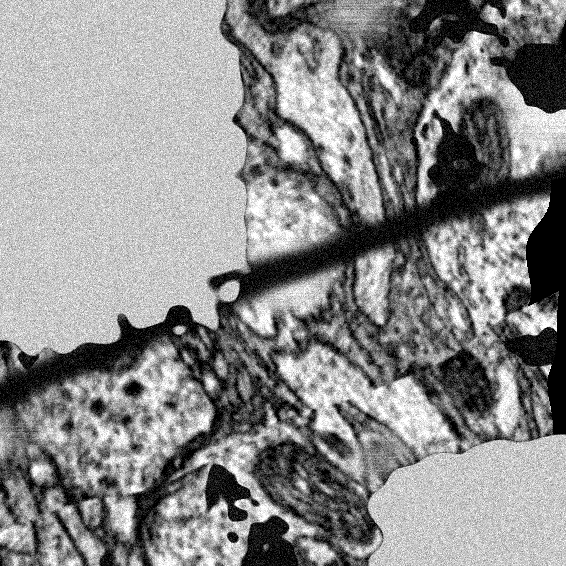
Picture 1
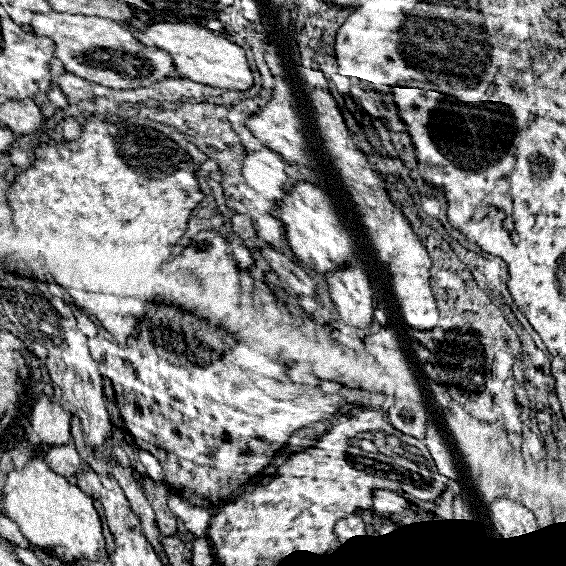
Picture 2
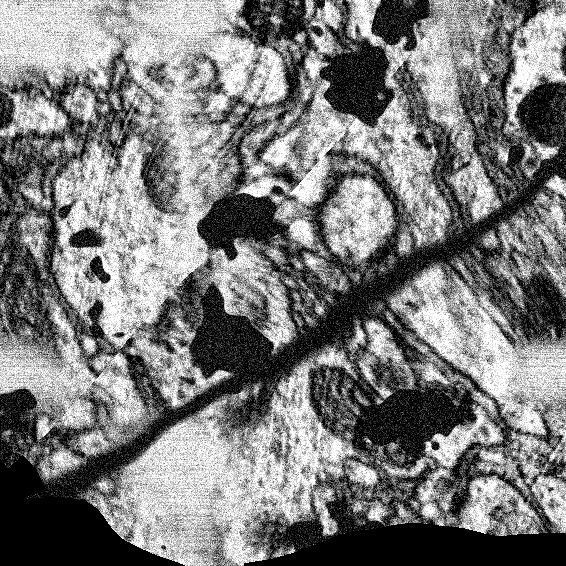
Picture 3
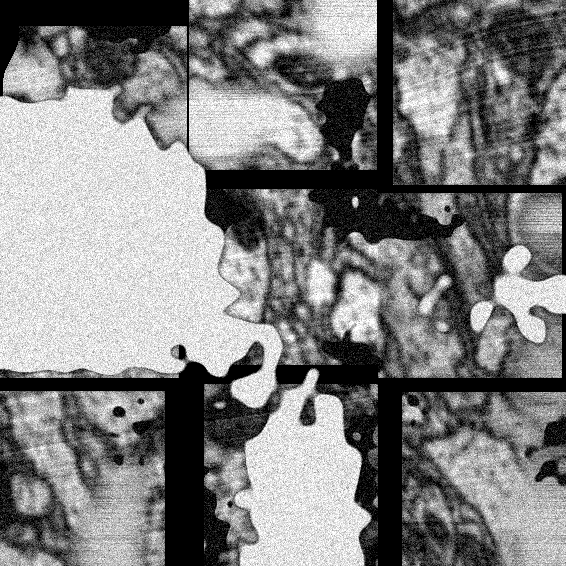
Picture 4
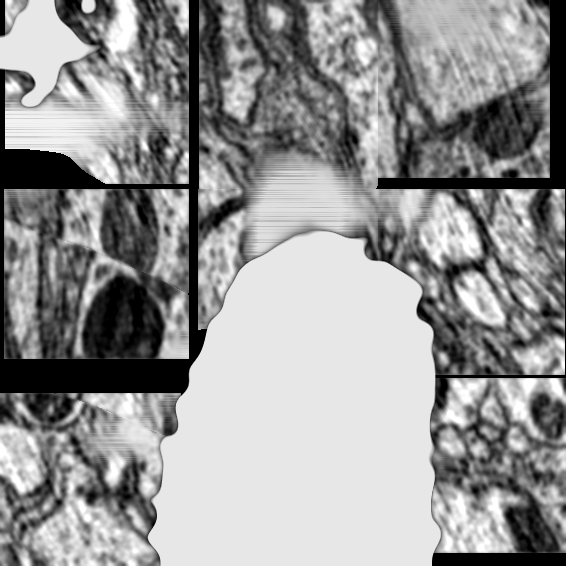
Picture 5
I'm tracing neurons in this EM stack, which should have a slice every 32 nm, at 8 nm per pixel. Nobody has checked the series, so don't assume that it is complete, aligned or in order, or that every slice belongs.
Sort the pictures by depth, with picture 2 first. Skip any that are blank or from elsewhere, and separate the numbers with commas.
2, 3, 1, 5, 4

